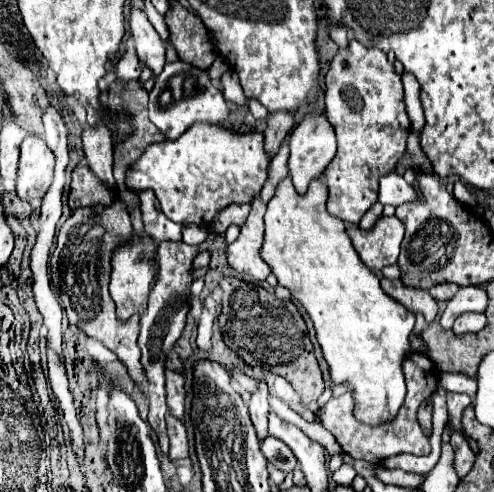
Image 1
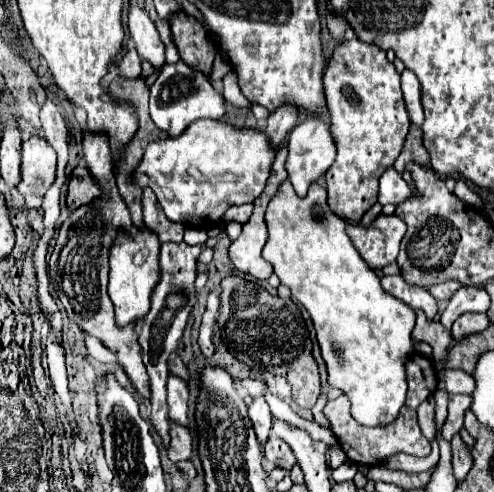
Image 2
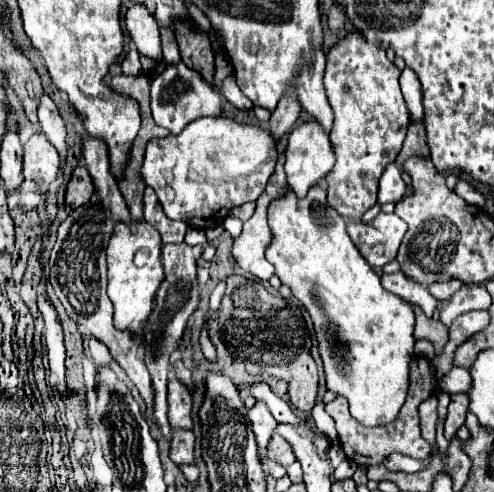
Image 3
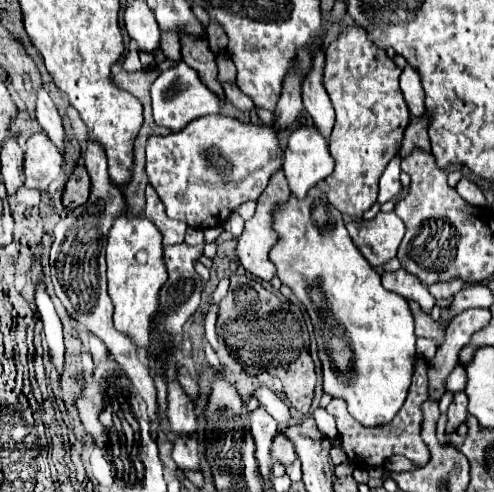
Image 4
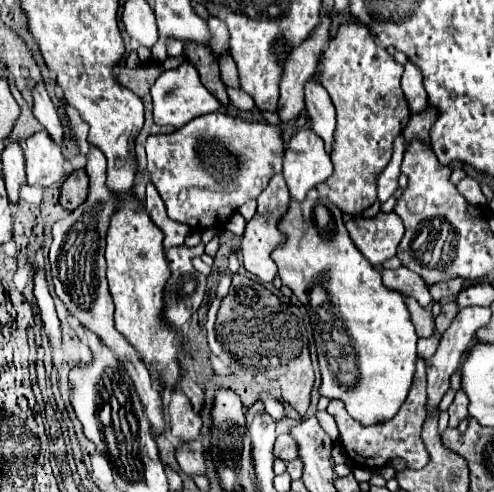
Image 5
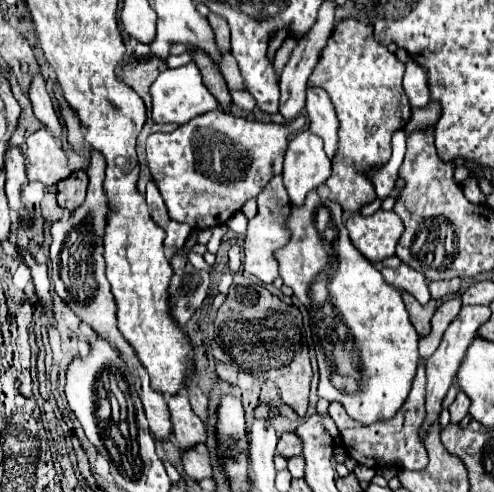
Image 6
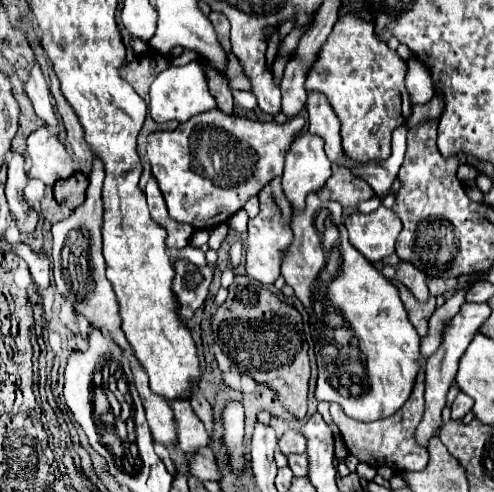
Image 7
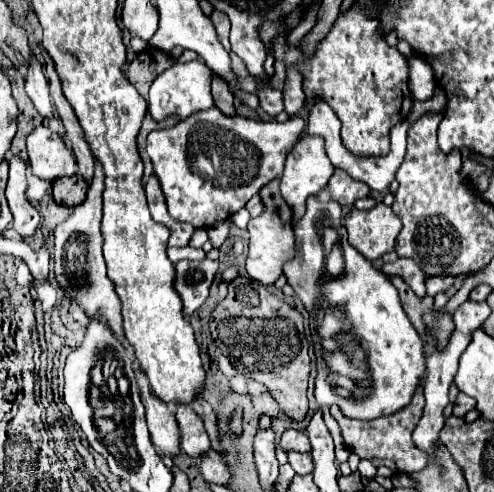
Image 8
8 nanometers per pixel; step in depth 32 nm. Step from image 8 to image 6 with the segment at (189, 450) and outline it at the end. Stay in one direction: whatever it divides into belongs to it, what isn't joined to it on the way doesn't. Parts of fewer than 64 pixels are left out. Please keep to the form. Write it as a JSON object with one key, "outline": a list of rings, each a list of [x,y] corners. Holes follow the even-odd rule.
{"outline":[[[176,394],[168,400],[168,408],[174,424],[174,438],[180,450],[190,450],[196,444],[206,442],[206,428],[202,420],[192,412],[186,394]]]}

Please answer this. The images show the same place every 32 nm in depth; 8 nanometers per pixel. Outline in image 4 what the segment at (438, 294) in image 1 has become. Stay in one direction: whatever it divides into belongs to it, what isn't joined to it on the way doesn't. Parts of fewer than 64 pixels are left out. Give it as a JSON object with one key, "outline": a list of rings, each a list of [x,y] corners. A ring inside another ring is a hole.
{"outline":[[[450,280],[450,282],[432,284],[432,286],[428,286],[428,290],[430,290],[430,294],[432,294],[438,302],[446,302],[446,300],[450,300],[462,286],[464,286],[462,280]]]}

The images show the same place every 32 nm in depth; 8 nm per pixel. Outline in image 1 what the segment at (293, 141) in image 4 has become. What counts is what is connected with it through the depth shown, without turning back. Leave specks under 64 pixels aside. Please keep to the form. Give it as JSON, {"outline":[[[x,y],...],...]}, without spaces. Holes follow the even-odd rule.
{"outline":[[[306,114],[304,120],[300,124],[296,124],[296,128],[290,134],[290,158],[288,158],[288,170],[290,170],[290,178],[294,182],[294,188],[298,194],[304,194],[308,190],[310,180],[318,178],[324,168],[332,162],[332,158],[336,156],[336,136],[332,130],[332,124],[328,122],[328,118],[324,118],[324,114]]]}

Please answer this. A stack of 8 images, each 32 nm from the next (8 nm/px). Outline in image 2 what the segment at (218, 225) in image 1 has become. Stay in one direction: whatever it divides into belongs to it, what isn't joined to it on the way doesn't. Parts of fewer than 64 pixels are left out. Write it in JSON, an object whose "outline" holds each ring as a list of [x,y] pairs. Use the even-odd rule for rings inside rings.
{"outline":[[[242,204],[242,206],[232,206],[232,208],[228,208],[228,212],[224,214],[224,218],[222,218],[222,222],[228,222],[228,220],[238,220],[240,224],[244,224],[248,218],[250,218],[250,214],[252,214],[252,204]]]}

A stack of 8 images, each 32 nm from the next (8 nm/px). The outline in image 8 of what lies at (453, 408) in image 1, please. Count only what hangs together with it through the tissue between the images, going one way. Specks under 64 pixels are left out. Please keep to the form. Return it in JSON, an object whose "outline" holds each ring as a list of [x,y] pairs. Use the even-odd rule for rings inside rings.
{"outline":[[[458,394],[456,402],[454,402],[454,416],[466,416],[466,412],[470,412],[476,406],[476,400],[472,400],[466,394]]]}

